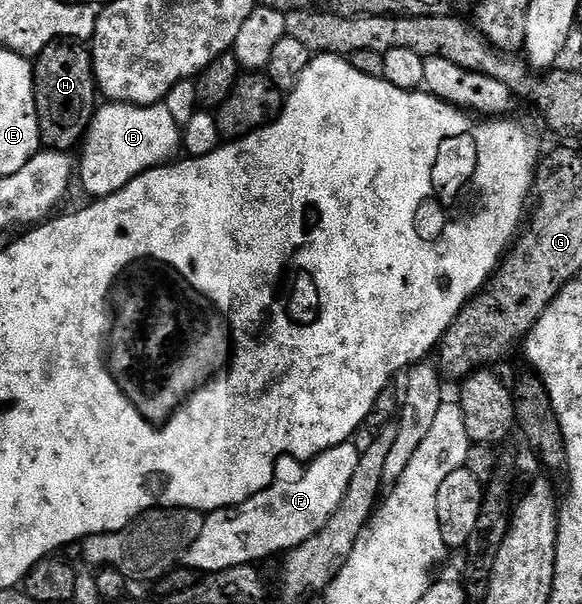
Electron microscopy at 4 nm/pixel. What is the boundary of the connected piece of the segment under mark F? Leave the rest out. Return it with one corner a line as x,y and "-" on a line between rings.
352,442
339,444
319,452
305,464
290,456
281,456
269,488
234,508
220,508
205,515
202,534
198,534
198,542
188,551
187,567
207,574
230,566
256,564
275,552
287,554
306,542
306,538
318,534
318,530
330,522
334,510
342,506
346,486
350,486
350,478
354,478
354,470
358,470
361,449
354,445

